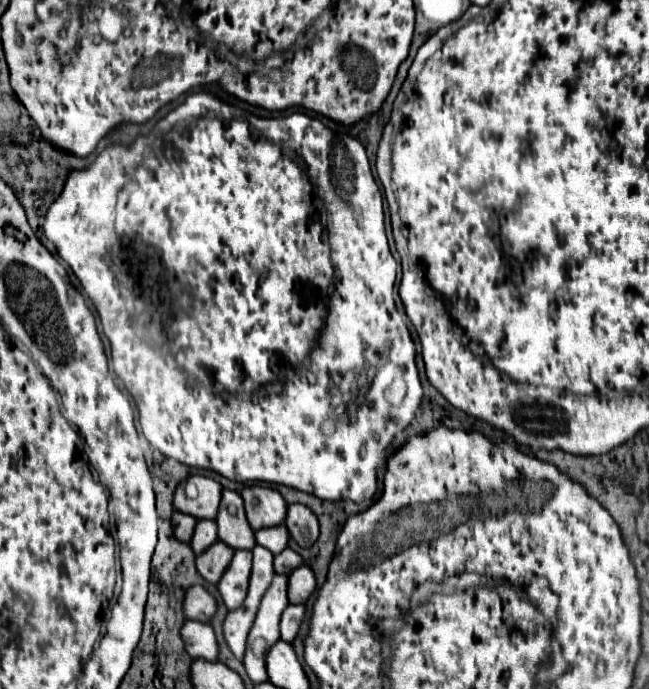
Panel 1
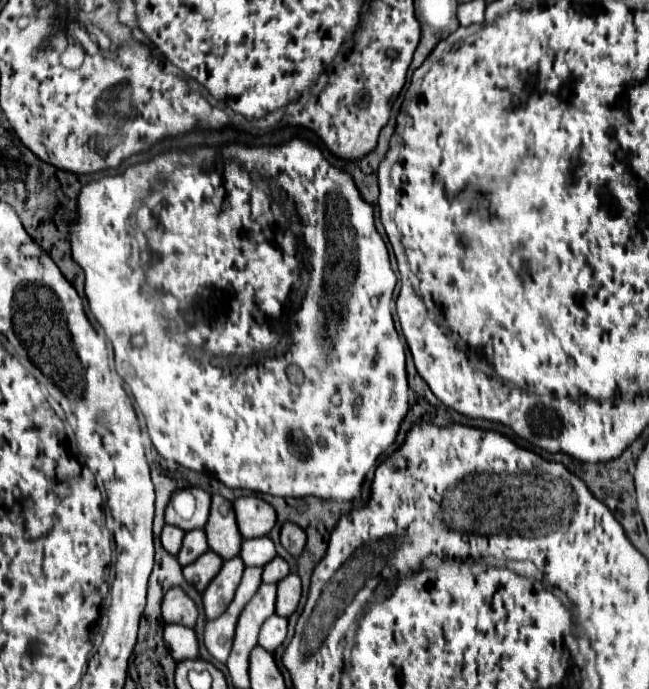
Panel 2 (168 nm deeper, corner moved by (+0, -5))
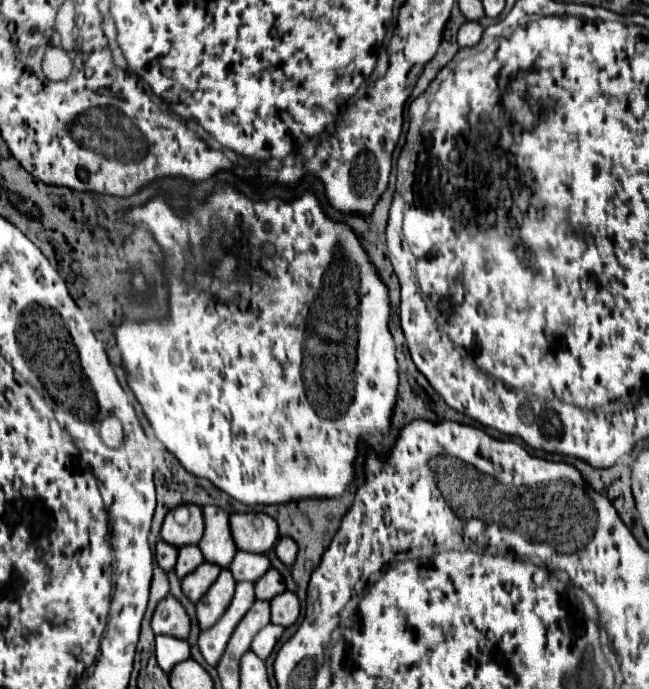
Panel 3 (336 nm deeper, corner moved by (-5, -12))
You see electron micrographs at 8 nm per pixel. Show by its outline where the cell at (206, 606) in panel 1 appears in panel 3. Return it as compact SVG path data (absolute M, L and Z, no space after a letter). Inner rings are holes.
M167 596L157 604L151 618L151 628L153 628L153 634L187 638L191 624L185 608L173 596Z

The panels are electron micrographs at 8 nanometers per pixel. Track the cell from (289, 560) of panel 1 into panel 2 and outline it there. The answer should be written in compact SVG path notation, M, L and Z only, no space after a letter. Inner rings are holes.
M274 557L268 565L264 565L262 581L264 581L264 583L278 583L278 581L282 581L288 573L290 573L288 563L286 563L282 557Z

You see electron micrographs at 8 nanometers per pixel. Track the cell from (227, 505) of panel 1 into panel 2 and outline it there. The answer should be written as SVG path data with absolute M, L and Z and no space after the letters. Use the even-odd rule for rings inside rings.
M212 495L210 519L204 531L208 535L210 549L218 553L224 561L230 557L236 557L238 549L242 549L242 535L236 523L234 505L222 495Z

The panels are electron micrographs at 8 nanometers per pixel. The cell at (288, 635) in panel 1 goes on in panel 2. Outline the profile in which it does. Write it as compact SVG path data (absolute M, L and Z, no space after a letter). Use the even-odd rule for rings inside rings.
M272 615L270 619L264 621L260 637L258 637L258 643L264 649L274 651L276 647L280 647L284 643L284 639L286 639L286 627L288 627L288 619L286 617Z

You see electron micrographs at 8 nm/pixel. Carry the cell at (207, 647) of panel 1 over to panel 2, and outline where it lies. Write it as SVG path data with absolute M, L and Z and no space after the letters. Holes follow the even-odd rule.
M166 625L164 627L164 641L168 645L168 651L176 661L184 659L198 659L198 637L196 631L184 625Z

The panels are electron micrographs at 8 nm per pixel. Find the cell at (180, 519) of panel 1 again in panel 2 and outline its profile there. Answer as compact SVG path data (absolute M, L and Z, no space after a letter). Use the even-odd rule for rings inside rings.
M166 525L166 527L162 529L162 545L164 545L164 549L166 549L168 553L176 555L178 549L182 547L182 537L184 537L184 535L186 535L186 533L180 531L178 527Z

